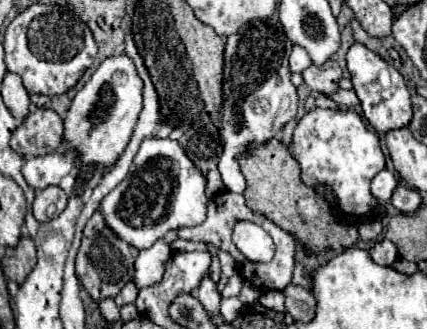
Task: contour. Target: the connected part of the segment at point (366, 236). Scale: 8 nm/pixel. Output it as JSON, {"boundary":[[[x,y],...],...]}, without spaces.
{"boundary":[[[370,221],[370,223],[362,223],[358,227],[360,231],[360,239],[362,241],[374,241],[380,233],[382,233],[382,223],[380,221]]]}

